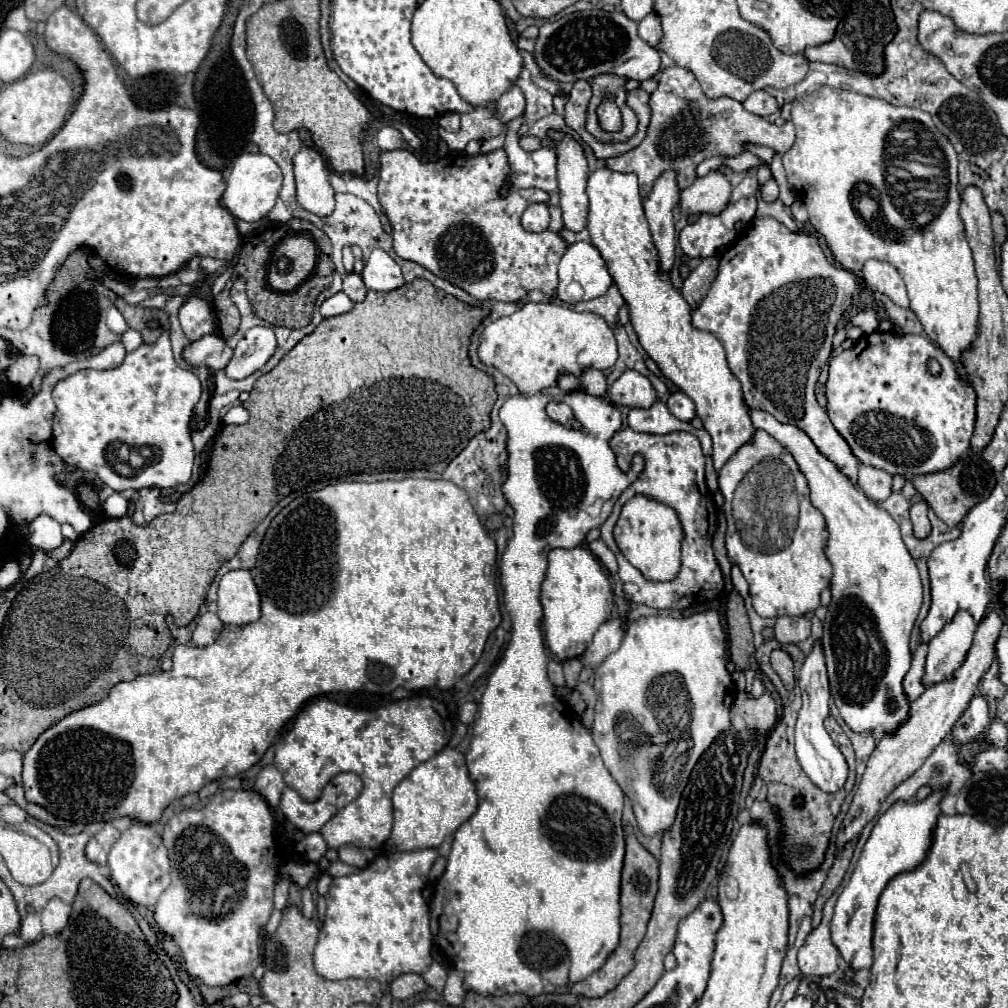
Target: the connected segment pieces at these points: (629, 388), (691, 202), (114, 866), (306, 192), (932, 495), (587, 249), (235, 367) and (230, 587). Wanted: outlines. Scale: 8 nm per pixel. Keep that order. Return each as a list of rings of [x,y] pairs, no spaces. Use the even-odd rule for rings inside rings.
[[[626,370],[608,390],[608,398],[616,406],[650,408],[656,402],[656,392],[646,376],[634,370]]]
[[[710,172],[704,178],[696,178],[688,188],[680,190],[678,208],[682,214],[718,214],[730,200],[732,186],[720,172]]]
[[[132,822],[132,826],[122,832],[120,840],[112,846],[108,854],[110,878],[118,884],[122,894],[140,906],[154,906],[158,896],[170,886],[170,858],[162,844],[162,836],[148,824]]]
[[[296,142],[296,156],[292,162],[300,206],[316,216],[330,216],[334,210],[334,190],[328,182],[330,170],[322,154]]]
[[[968,456],[960,462],[956,462],[952,468],[934,472],[934,474],[920,474],[910,478],[918,494],[934,508],[936,516],[946,522],[948,526],[956,526],[962,522],[964,514],[970,512],[978,502],[990,496],[994,484],[996,484],[996,474],[986,466],[986,462],[980,456]]]
[[[590,242],[570,244],[560,260],[558,270],[560,284],[556,294],[566,304],[604,296],[606,290],[614,284],[602,254]]]
[[[254,326],[234,348],[234,356],[226,366],[228,378],[242,380],[260,370],[276,350],[276,336],[270,326]]]
[[[232,570],[218,586],[218,616],[224,624],[244,626],[260,618],[260,596],[248,570]]]

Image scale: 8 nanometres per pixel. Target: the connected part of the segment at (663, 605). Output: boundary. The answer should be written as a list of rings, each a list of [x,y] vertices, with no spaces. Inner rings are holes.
[[[630,428],[620,430],[612,440],[612,450],[618,458],[620,468],[626,472],[630,466],[630,460],[634,454],[642,454],[646,460],[644,470],[640,472],[638,480],[634,480],[618,498],[614,504],[614,510],[610,518],[600,526],[600,538],[602,542],[614,552],[618,560],[618,576],[622,580],[624,596],[632,604],[646,604],[658,610],[682,610],[688,608],[694,602],[706,602],[714,600],[724,592],[724,578],[720,572],[720,566],[712,552],[712,536],[716,530],[716,504],[712,498],[712,492],[708,492],[704,482],[704,454],[700,450],[700,442],[694,434],[689,432],[673,432],[670,436],[658,436],[658,434],[632,434]],[[634,496],[648,496],[660,504],[666,504],[676,510],[680,524],[682,524],[682,566],[674,580],[668,582],[652,582],[642,576],[642,572],[634,566],[630,566],[628,560],[624,560],[622,552],[618,550],[612,530],[620,516],[622,506],[634,498]]]

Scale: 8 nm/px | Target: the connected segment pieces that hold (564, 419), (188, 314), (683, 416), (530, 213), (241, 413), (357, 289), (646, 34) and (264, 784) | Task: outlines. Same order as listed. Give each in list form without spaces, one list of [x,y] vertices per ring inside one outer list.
[[[550,402],[550,404],[546,406],[546,412],[548,412],[548,416],[550,416],[552,420],[556,420],[556,422],[560,422],[560,424],[580,428],[580,424],[578,424],[578,422],[574,420],[574,416],[572,416],[572,408],[570,408],[568,404],[564,404],[564,402]]]
[[[190,298],[184,302],[184,306],[180,308],[180,324],[190,342],[216,332],[214,310],[202,298]]]
[[[674,392],[668,398],[668,408],[678,420],[684,420],[684,422],[690,422],[696,416],[696,406],[684,392]]]
[[[532,204],[522,214],[522,226],[528,232],[542,232],[550,224],[548,204]]]
[[[232,406],[222,418],[224,424],[244,424],[246,420],[248,420],[248,412],[242,406]]]
[[[348,274],[344,278],[344,288],[342,292],[352,300],[352,302],[364,302],[366,298],[366,286],[358,274]]]
[[[650,12],[640,24],[638,24],[638,34],[650,44],[656,46],[660,36],[662,36],[662,28],[660,28],[660,18],[656,16],[656,12]]]
[[[264,766],[260,770],[260,774],[256,776],[256,792],[260,792],[260,796],[264,796],[264,800],[268,800],[268,804],[274,810],[278,808],[280,794],[284,788],[286,788],[286,784],[276,766]]]

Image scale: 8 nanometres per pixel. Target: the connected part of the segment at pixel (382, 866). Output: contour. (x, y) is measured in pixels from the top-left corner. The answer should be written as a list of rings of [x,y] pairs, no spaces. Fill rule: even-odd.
[[[434,848],[430,850],[414,850],[414,852],[392,852],[382,854],[368,864],[368,868],[352,874],[334,878],[332,886],[326,894],[328,910],[324,918],[324,926],[320,930],[316,948],[314,948],[314,966],[316,972],[328,980],[344,980],[344,978],[374,978],[382,984],[392,982],[396,976],[406,972],[424,974],[432,964],[432,934],[430,934],[430,918],[428,906],[422,898],[422,888],[428,873],[438,858]]]

